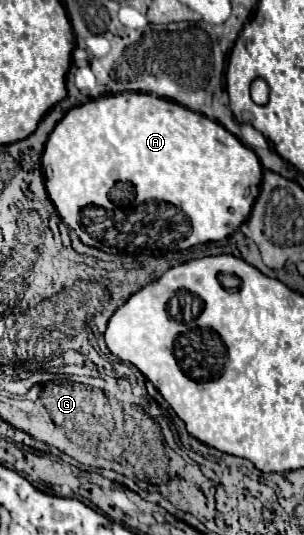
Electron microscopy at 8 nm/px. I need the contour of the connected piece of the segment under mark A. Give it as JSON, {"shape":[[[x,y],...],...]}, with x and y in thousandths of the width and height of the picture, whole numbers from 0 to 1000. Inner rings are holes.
{"shape":[[[484,172],[359,176],[234,202],[161,250],[135,314],[155,363],[201,411],[273,456],[359,475],[490,479],[609,467],[766,437],[813,411],[865,329],[845,288],[720,228]]]}

